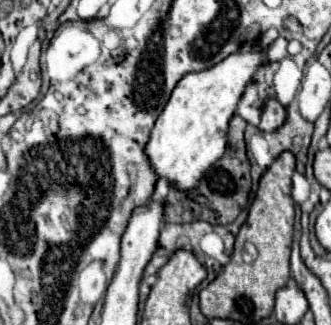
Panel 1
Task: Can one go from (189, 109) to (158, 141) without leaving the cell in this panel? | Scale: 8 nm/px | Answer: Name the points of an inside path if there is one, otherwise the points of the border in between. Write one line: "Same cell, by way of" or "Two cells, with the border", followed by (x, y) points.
Same cell, by way of (175, 127)

